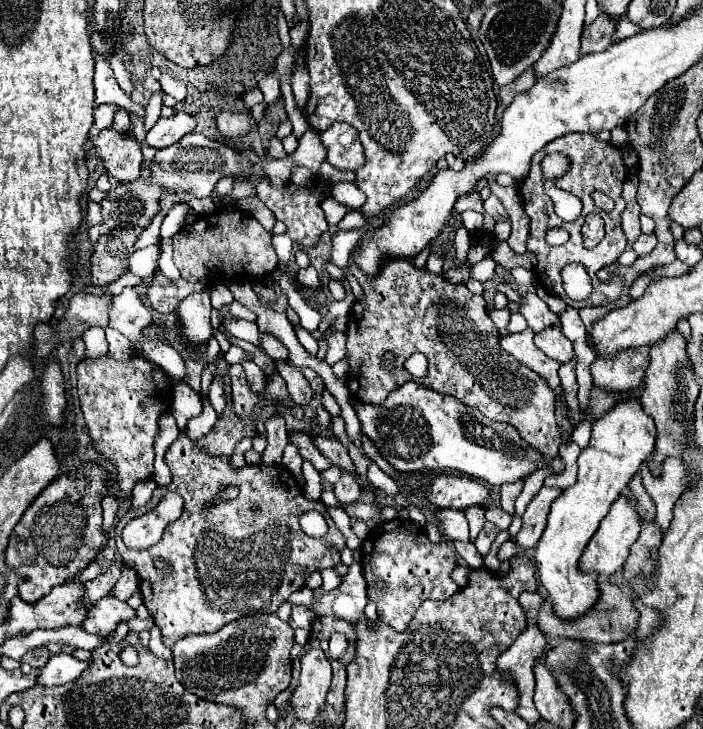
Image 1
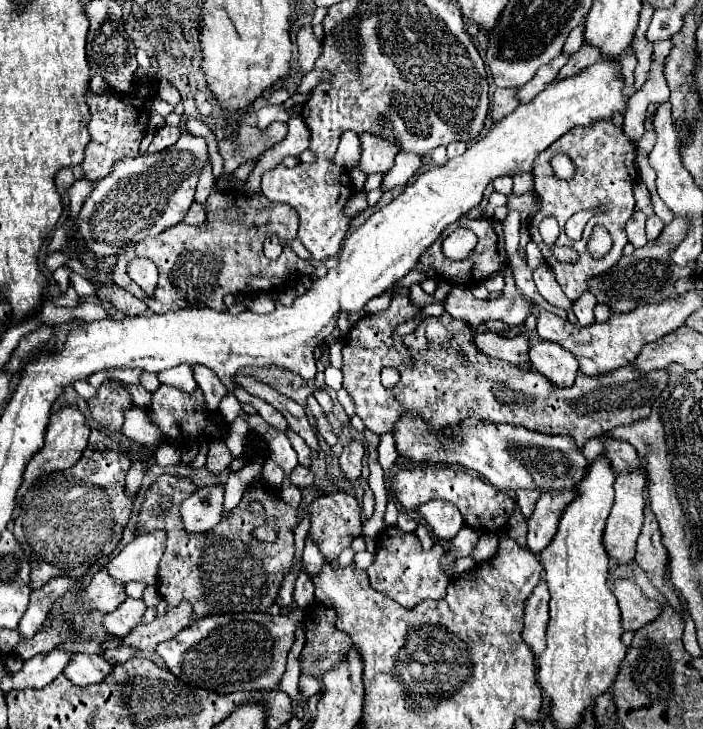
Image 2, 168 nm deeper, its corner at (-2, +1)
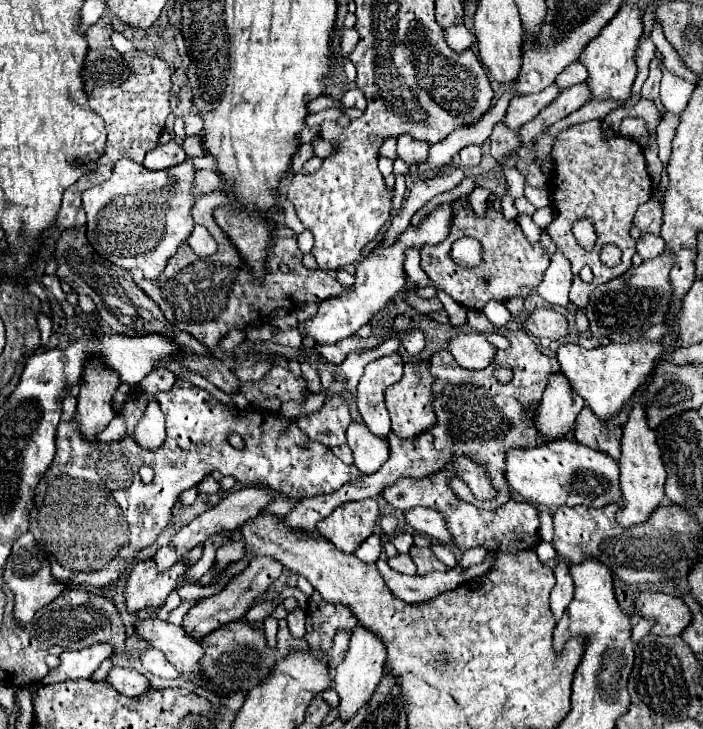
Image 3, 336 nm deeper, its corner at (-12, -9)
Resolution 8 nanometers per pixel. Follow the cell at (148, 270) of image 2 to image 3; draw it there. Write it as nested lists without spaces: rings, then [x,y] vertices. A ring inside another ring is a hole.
[[[190,158],[184,164],[176,164],[176,168],[166,168],[160,172],[152,172],[142,164],[132,160],[120,160],[112,168],[110,180],[82,192],[82,206],[86,210],[86,236],[94,250],[120,268],[142,268],[148,280],[158,280],[166,268],[170,256],[176,254],[176,248],[188,240],[194,230],[192,220],[192,204],[194,204],[194,174],[196,168]]]

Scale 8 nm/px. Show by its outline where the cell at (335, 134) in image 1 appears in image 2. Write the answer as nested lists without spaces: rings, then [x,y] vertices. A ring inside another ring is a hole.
[[[360,134],[362,142],[362,160],[356,168],[360,168],[364,174],[380,172],[384,174],[390,166],[394,166],[394,158],[398,154],[398,146],[394,142],[376,136],[376,134]]]

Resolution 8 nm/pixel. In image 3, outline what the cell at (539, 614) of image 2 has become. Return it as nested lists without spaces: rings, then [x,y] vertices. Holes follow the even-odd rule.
[[[560,560],[554,568],[554,574],[556,574],[556,586],[552,588],[552,594],[550,594],[550,610],[554,618],[562,618],[566,606],[574,596],[574,582],[568,574],[568,562]]]

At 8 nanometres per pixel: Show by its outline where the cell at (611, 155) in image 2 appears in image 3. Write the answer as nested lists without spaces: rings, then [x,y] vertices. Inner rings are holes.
[[[590,120],[584,124],[576,124],[568,130],[562,130],[560,136],[556,138],[552,158],[554,158],[554,168],[548,180],[548,190],[550,190],[552,206],[556,210],[556,218],[548,226],[548,234],[552,242],[556,244],[556,248],[572,264],[574,282],[570,288],[570,300],[578,308],[586,308],[588,296],[592,294],[596,286],[622,276],[632,266],[632,257],[636,254],[636,248],[634,248],[636,240],[630,236],[632,218],[638,206],[644,204],[644,200],[652,198],[652,180],[646,172],[646,160],[644,160],[642,148],[630,138],[606,136],[600,120]],[[586,216],[594,222],[594,228],[598,234],[592,250],[584,250],[582,246],[578,246],[572,234],[572,226]],[[606,242],[612,242],[622,248],[622,262],[616,268],[606,268],[598,260],[598,250]],[[586,264],[594,272],[594,280],[590,284],[584,284],[578,278],[578,272]]]

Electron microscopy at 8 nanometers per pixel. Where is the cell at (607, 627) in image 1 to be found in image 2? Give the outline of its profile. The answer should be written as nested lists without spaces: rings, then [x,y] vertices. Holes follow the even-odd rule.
[[[618,580],[614,596],[618,598],[618,606],[622,610],[624,630],[640,630],[662,614],[662,604],[646,598],[634,580]]]

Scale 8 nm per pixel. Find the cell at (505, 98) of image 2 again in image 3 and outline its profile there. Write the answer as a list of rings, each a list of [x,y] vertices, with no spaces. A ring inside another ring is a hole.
[[[502,120],[502,122],[498,122],[494,126],[490,142],[492,142],[492,148],[490,148],[492,156],[496,160],[502,160],[504,156],[508,156],[508,154],[518,150],[518,146],[520,146],[520,128],[516,128],[516,130],[508,128],[506,122]]]

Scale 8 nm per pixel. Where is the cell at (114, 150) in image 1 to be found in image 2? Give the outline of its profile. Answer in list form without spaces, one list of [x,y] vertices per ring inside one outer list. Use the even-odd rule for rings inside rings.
[[[150,56],[150,68],[138,68],[132,80],[132,100],[128,98],[128,92],[116,92],[116,90],[108,90],[106,94],[96,94],[88,88],[86,92],[86,104],[90,110],[90,144],[88,144],[88,152],[86,158],[80,166],[74,168],[66,168],[62,172],[66,174],[56,174],[56,186],[58,190],[66,190],[74,184],[74,180],[78,178],[86,178],[86,180],[98,180],[102,176],[106,176],[110,172],[112,162],[116,162],[118,158],[126,158],[126,156],[138,156],[138,148],[140,142],[144,138],[144,134],[148,130],[148,114],[150,114],[152,98],[156,94],[156,86],[158,86],[158,62],[156,56]]]

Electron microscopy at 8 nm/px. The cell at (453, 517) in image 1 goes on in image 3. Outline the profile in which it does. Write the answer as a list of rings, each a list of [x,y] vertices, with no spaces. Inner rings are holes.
[[[412,508],[404,512],[404,516],[416,532],[430,536],[444,546],[452,544],[452,532],[448,532],[448,526],[444,524],[444,516],[440,516],[440,512],[432,512],[432,508]]]

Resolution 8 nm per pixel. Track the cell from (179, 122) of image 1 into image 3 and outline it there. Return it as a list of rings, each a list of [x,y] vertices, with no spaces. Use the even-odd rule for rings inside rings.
[[[170,140],[168,144],[156,146],[152,152],[148,152],[146,160],[144,160],[144,166],[148,170],[164,170],[164,168],[176,166],[184,160],[186,160],[186,154],[184,154],[182,146],[178,146],[174,140]]]

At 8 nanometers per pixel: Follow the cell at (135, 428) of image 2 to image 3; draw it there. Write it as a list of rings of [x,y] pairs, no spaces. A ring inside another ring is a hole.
[[[116,414],[112,418],[112,422],[106,426],[106,430],[100,432],[96,438],[100,442],[110,442],[110,440],[122,440],[124,436],[126,436],[126,420],[124,420],[124,416]]]

